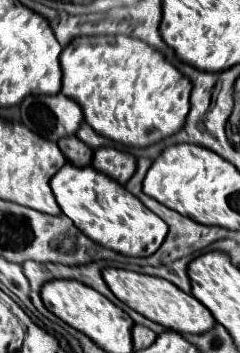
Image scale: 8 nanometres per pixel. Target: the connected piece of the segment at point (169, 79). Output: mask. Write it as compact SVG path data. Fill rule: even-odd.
M129 36L73 38L61 52L65 96L81 104L85 122L101 136L145 148L181 128L189 112L191 82L155 48Z

